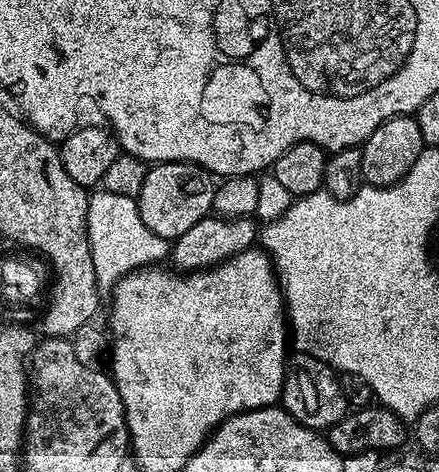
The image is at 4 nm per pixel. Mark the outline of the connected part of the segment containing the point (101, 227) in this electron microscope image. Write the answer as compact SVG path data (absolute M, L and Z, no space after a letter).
M105 190L91 191L86 201L86 229L99 289L113 289L128 273L157 265L165 256L167 259L168 242L144 226L144 218L140 218L138 202L133 196Z

